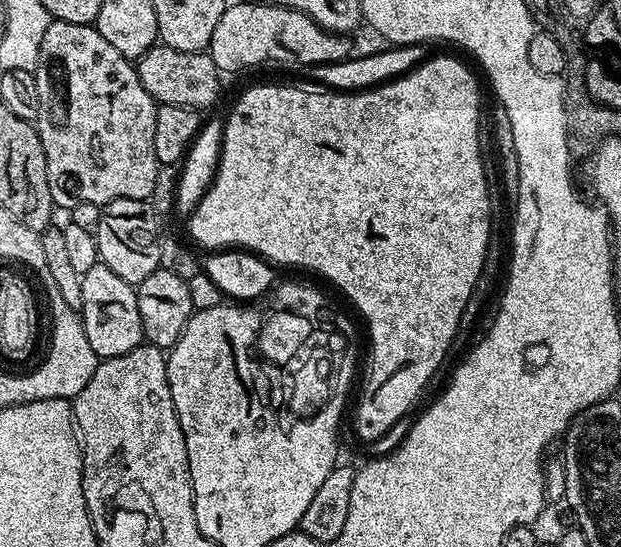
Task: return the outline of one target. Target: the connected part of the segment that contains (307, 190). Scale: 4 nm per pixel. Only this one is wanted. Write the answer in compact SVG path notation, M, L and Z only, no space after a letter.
M434 57L421 61L420 64L410 69L393 80L386 81L374 88L366 88L360 91L323 91L316 93L313 89L296 89L293 85L253 85L233 105L229 117L224 118L225 134L221 140L221 162L217 165L217 173L213 177L209 190L203 195L203 199L195 207L195 211L187 218L189 233L202 245L205 251L228 250L230 247L240 247L242 250L252 251L270 262L278 261L281 265L298 265L301 269L310 269L321 277L326 277L337 289L342 289L349 296L349 301L365 316L369 324L369 374L365 377L365 390L361 393L361 402L357 405L357 433L368 443L374 443L387 432L401 417L406 416L409 408L417 401L417 396L425 389L425 384L437 373L437 368L445 361L449 348L453 345L453 336L461 329L461 316L471 299L471 295L477 292L477 281L486 272L485 256L489 253L489 181L485 178L485 161L481 158L481 89L473 78L473 73L461 61L453 57Z

